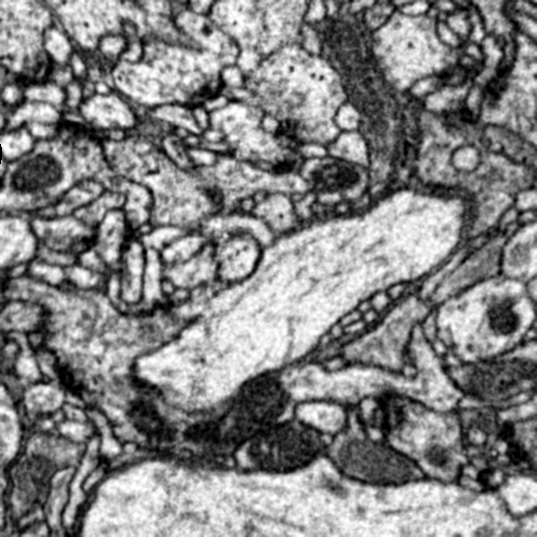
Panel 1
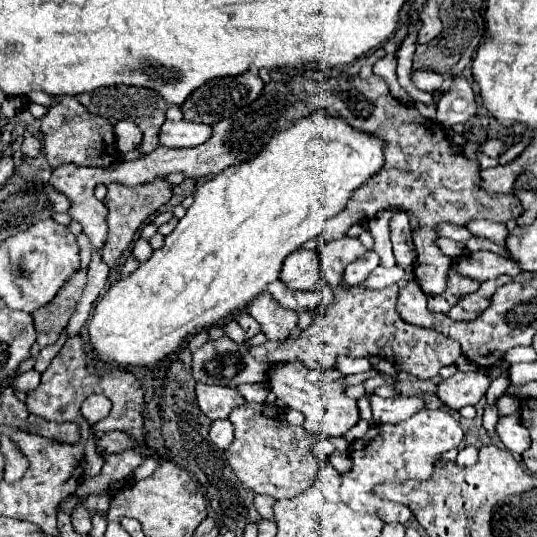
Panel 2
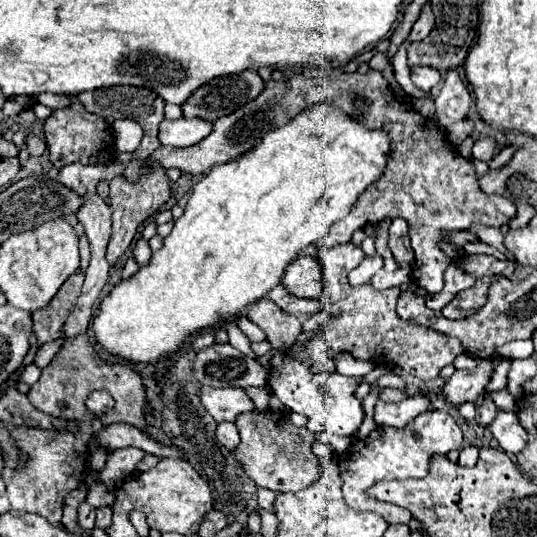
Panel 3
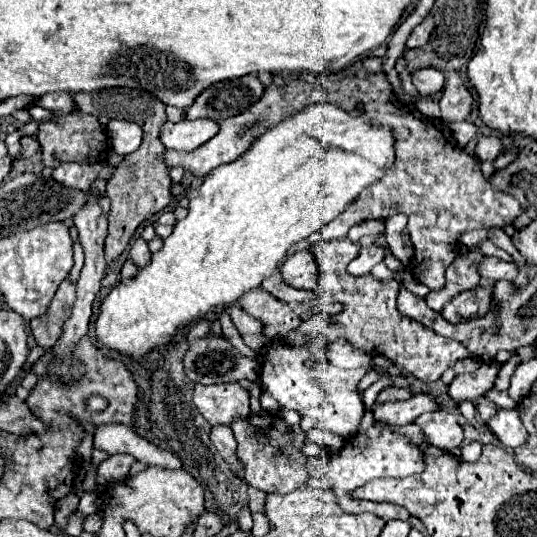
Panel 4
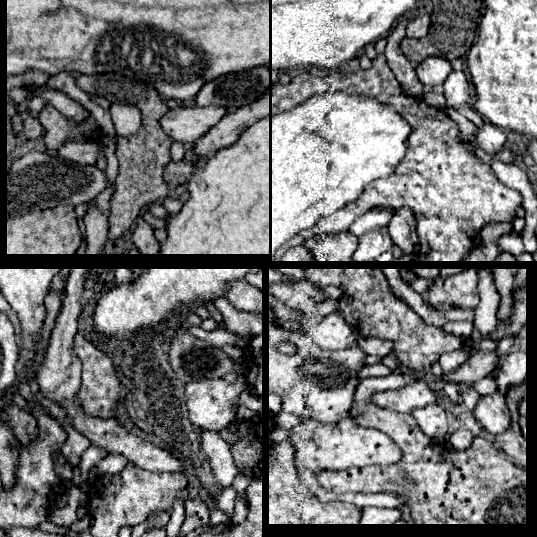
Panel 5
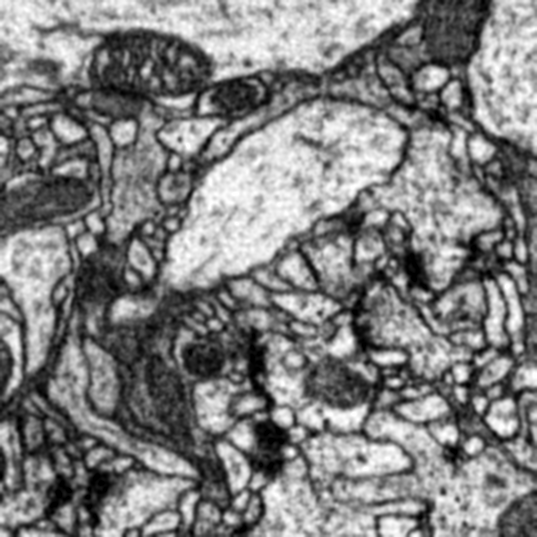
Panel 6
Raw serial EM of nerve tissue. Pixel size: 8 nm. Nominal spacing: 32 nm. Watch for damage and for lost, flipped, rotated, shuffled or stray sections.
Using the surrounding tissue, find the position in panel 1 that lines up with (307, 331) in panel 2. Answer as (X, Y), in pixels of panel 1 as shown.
(244, 196)

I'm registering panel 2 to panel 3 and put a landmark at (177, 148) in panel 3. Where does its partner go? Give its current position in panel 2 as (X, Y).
(180, 150)

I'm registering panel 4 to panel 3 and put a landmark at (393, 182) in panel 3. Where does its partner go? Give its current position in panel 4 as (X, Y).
(393, 179)

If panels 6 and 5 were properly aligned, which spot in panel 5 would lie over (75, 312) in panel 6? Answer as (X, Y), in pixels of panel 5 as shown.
(67, 309)

